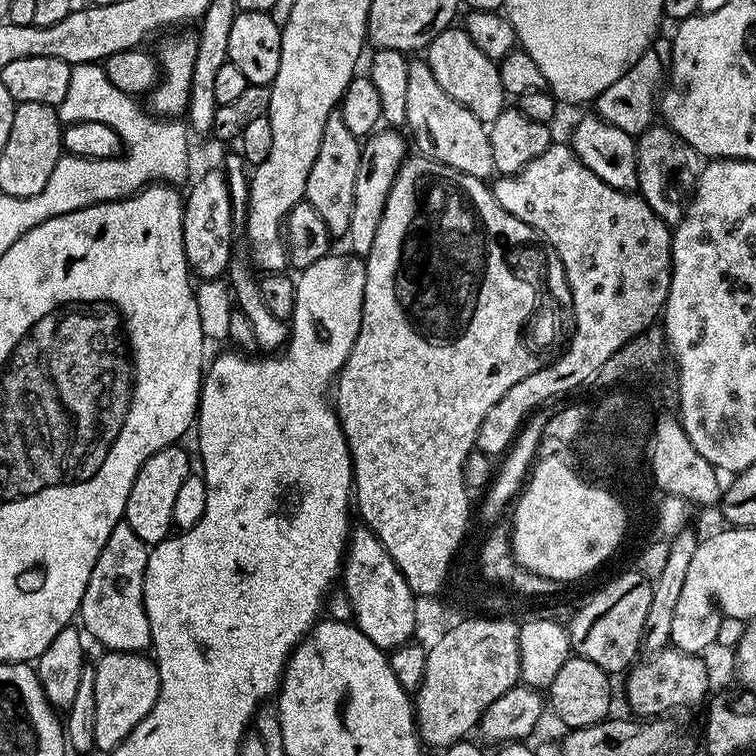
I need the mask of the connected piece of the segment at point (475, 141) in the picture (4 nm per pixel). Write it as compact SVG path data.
M413 59L406 75L406 128L412 131L410 140L412 144L416 143L415 151L462 174L487 181L496 172L496 167L490 154L490 138L485 124L438 86L438 78L434 78L430 66L423 59Z

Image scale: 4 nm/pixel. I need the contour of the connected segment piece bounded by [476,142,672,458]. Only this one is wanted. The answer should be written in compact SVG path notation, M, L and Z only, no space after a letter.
M553 142L547 150L542 154L538 154L538 158L534 158L534 162L530 162L522 170L518 170L509 176L497 175L495 179L491 181L490 187L494 194L494 198L498 202L498 206L502 206L502 210L506 210L506 214L514 214L514 218L526 222L526 226L530 226L534 229L548 244L548 247L558 254L558 258L564 267L564 273L568 279L568 285L572 291L573 318L575 320L575 327L570 333L570 339L567 341L566 347L556 356L552 363L547 364L542 370L530 374L530 378L522 378L522 382L514 382L514 386L510 386L510 390L506 390L506 394L502 394L502 398L498 398L498 402L494 402L494 406L486 414L486 418L482 422L482 426L476 435L476 448L479 449L479 451L485 452L487 456L500 458L508 452L513 441L516 439L518 431L520 431L525 424L525 420L532 415L537 408L555 401L556 399L554 398L559 392L568 392L571 388L578 387L583 380L591 381L602 364L606 362L615 351L619 350L624 344L630 342L635 336L646 331L654 324L658 313L663 309L666 298L668 297L668 291L670 290L670 278L672 277L672 234L669 225L664 224L662 218L658 218L658 214L654 214L654 210L650 210L650 206L639 194L614 190L606 182L602 182L602 178L598 178L598 174L594 174L594 170L582 166L582 162L576 157L576 152L567 143L560 144L560 142Z

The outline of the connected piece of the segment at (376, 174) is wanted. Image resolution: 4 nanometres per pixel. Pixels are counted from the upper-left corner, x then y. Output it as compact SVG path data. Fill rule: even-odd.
M381 129L373 133L362 146L358 177L354 186L354 211L350 216L350 226L346 237L351 246L349 249L361 258L366 258L373 248L378 222L381 214L384 213L390 186L393 185L397 170L400 169L408 154L407 141L404 142L396 132L399 131Z

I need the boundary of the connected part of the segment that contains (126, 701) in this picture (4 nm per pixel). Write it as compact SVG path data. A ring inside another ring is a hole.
M109 652L94 665L94 742L99 751L111 754L150 714L160 693L160 669L138 652Z

